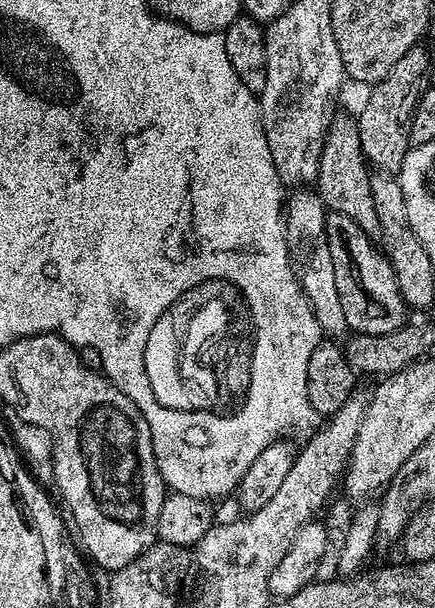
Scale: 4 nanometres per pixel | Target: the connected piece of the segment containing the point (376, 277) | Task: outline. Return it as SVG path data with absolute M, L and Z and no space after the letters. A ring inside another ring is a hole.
M335 212L325 218L325 238L327 247L331 247L331 263L335 263L335 271L343 275L339 284L339 303L343 303L346 326L356 333L379 335L394 333L406 324L407 306L399 291L395 271L374 238L366 235L355 219L347 219L347 215ZM349 297L354 297L354 301Z

